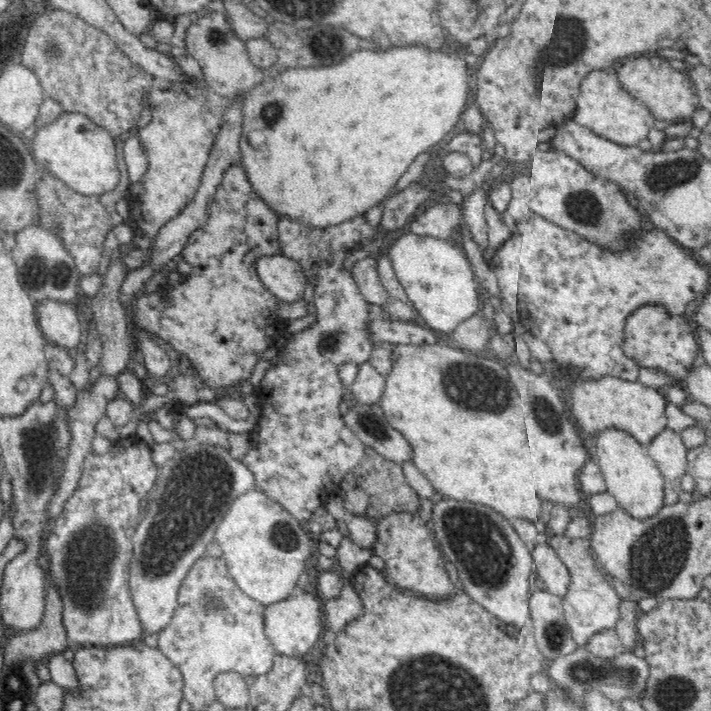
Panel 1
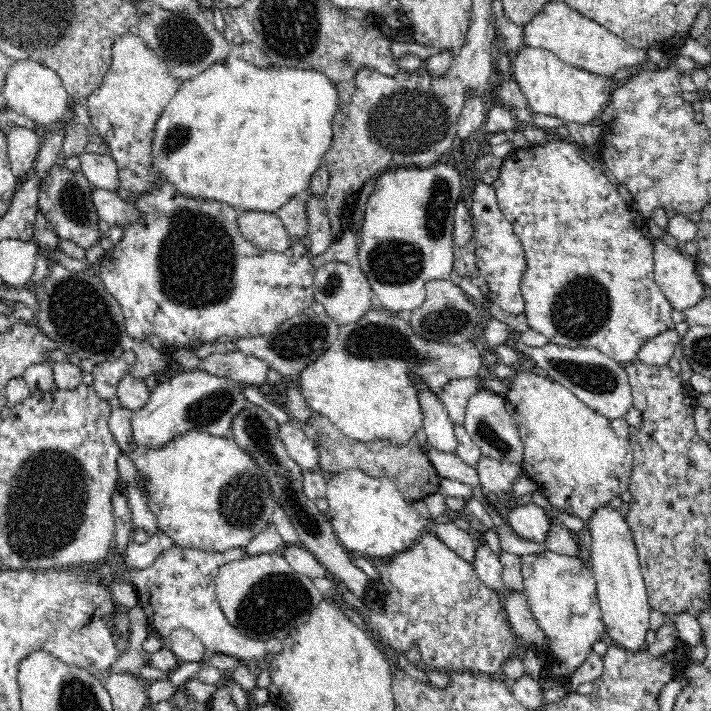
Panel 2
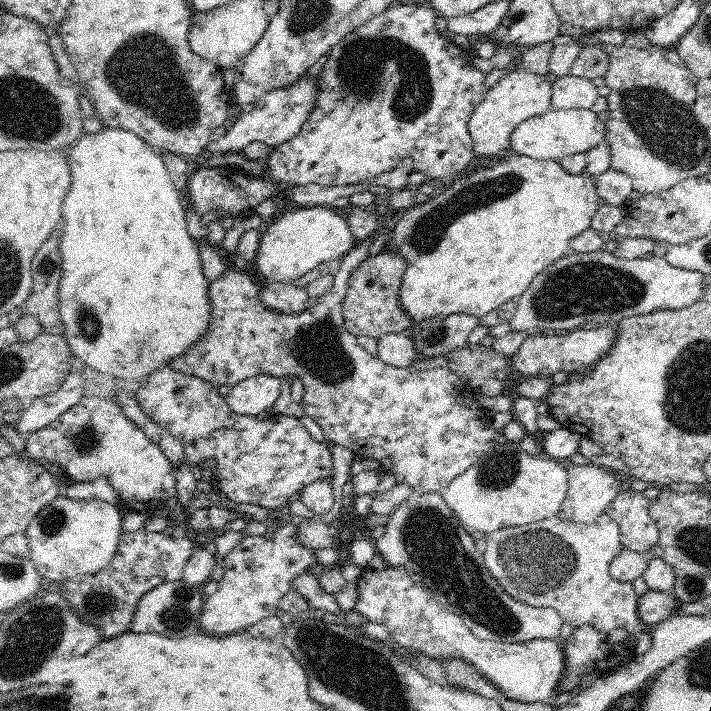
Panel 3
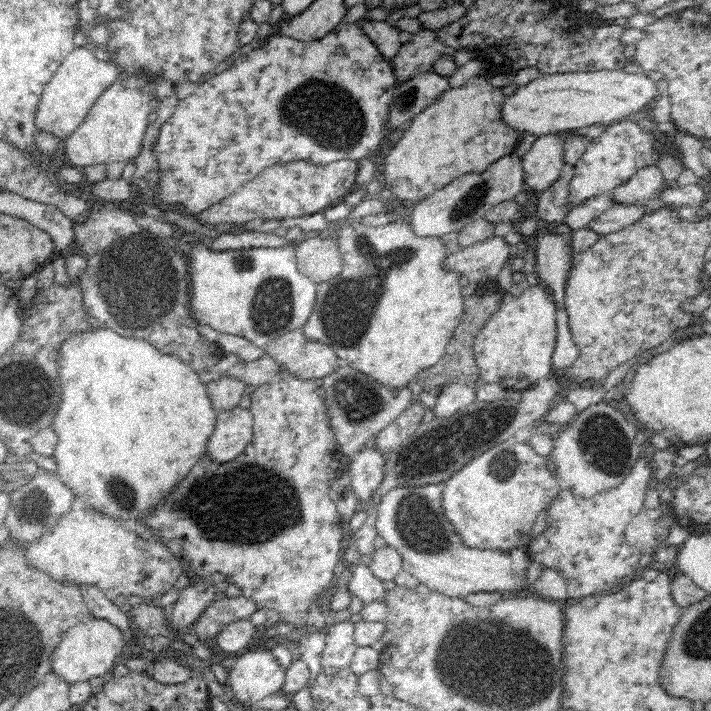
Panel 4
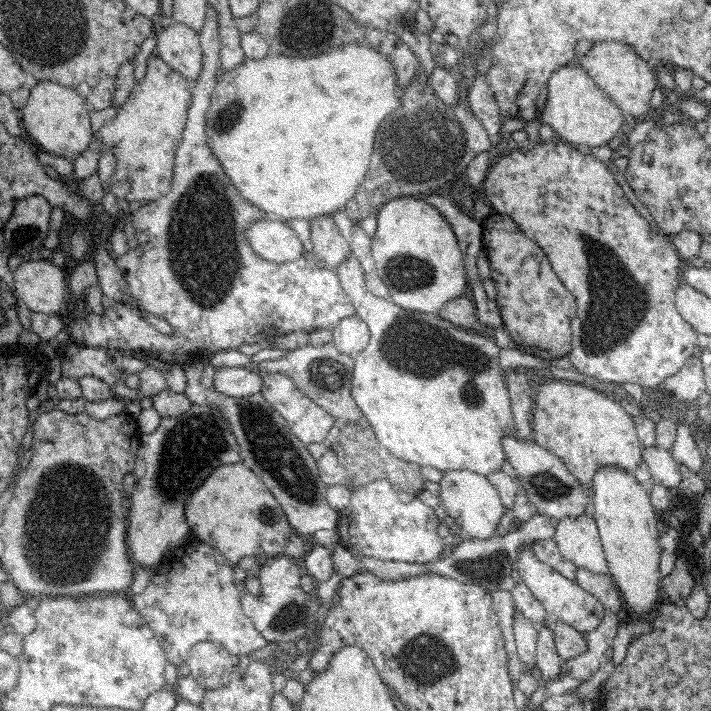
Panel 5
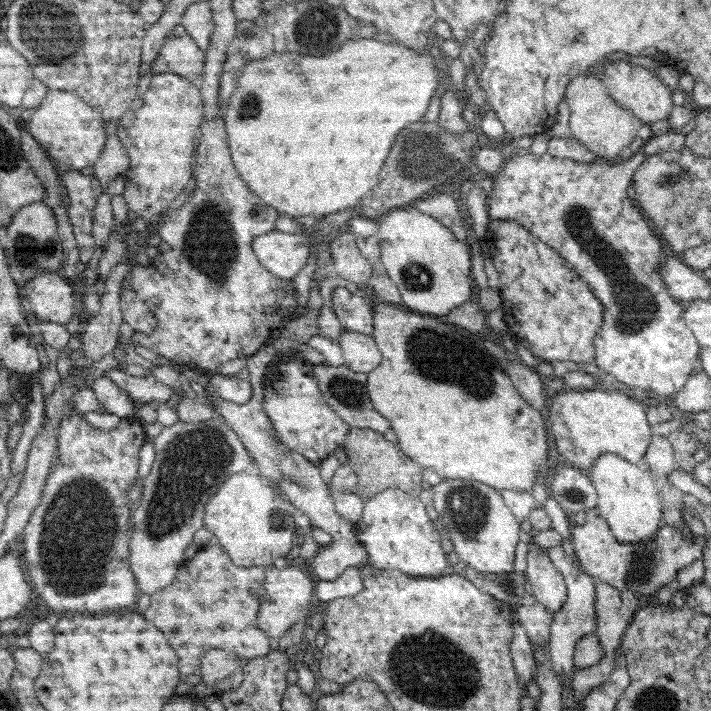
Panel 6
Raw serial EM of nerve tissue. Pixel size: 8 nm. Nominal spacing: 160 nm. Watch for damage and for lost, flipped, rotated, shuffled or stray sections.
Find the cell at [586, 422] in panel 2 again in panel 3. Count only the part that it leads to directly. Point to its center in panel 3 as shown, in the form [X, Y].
[521, 94]

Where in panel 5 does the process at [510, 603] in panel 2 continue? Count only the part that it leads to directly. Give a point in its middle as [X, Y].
[570, 643]

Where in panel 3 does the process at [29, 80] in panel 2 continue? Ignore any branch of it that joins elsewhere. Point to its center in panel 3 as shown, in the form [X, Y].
[72, 536]

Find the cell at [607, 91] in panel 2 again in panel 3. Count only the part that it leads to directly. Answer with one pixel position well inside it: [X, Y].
[223, 35]

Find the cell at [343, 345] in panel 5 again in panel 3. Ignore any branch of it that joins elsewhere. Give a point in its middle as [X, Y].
[399, 349]

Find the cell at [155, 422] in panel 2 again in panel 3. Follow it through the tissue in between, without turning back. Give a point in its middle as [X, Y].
[423, 536]

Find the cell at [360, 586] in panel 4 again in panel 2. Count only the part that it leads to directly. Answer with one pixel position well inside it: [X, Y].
[107, 375]

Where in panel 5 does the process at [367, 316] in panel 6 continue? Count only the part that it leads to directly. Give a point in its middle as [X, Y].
[197, 272]

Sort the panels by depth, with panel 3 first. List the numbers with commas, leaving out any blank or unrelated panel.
3, 1, 6, 5, 4, 2

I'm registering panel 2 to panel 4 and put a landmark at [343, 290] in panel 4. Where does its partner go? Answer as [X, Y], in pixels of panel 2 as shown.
[420, 339]

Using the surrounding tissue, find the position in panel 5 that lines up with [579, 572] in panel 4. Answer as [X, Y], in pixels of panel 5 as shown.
[153, 592]

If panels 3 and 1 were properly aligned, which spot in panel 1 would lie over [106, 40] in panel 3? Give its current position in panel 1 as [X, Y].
[574, 3]

